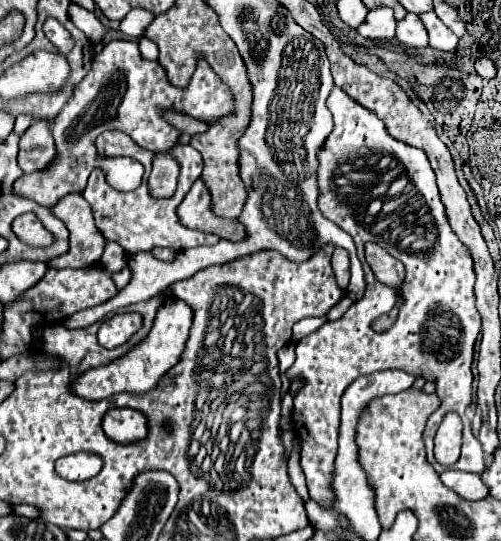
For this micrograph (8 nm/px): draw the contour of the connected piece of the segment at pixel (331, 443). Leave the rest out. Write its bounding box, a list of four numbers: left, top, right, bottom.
[285,87,481,507]

